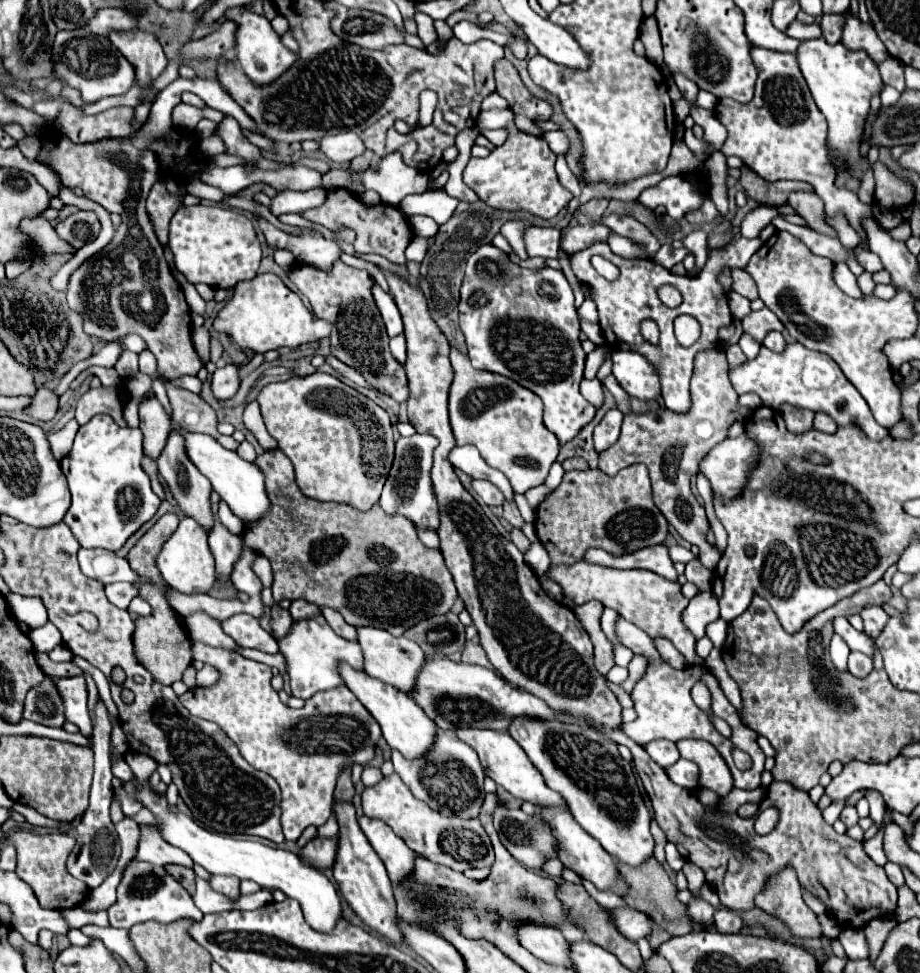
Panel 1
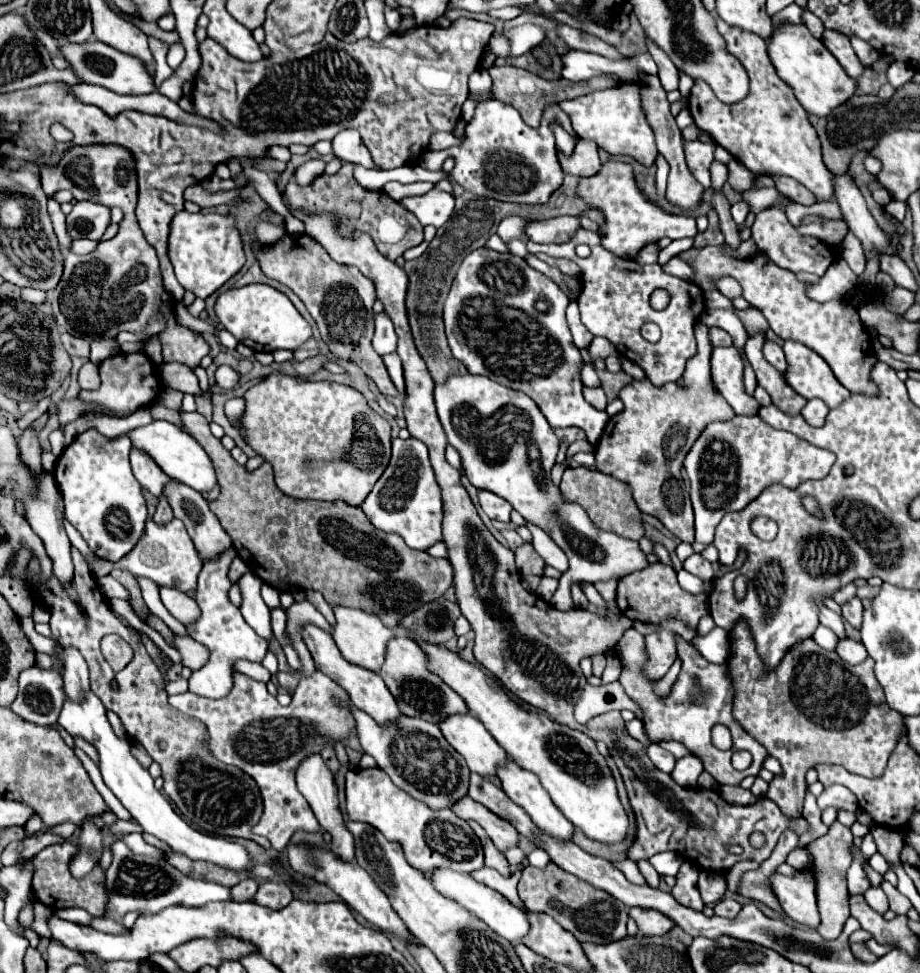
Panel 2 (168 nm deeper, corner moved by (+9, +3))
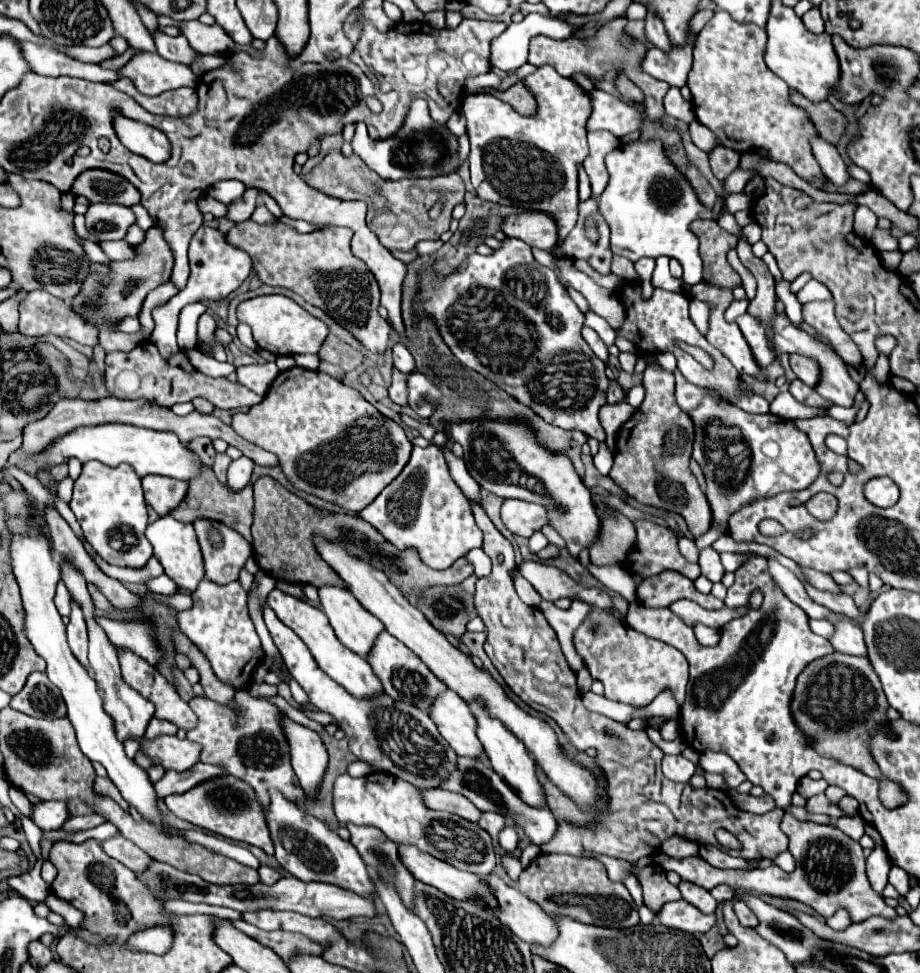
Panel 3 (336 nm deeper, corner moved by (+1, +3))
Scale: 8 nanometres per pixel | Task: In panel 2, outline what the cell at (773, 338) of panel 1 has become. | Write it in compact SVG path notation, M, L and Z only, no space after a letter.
M771 341L765 343L765 359L775 365L779 371L785 371L787 369L787 361L785 361L785 355L783 355L783 349Z

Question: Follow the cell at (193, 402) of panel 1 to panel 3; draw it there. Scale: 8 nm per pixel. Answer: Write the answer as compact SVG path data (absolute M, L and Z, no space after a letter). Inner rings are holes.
M261 477L255 483L255 507L253 507L253 551L255 561L277 581L287 583L303 583L303 585L315 585L317 589L321 585L335 585L341 589L347 589L345 581L323 561L319 551L315 549L313 537L325 535L325 539L333 541L335 545L343 547L349 555L367 561L375 569L383 571L387 579L399 587L403 595L409 593L421 593L433 585L459 585L463 579L467 579L473 573L473 565L469 565L463 557L457 559L449 569L437 571L419 559L419 553L415 549L397 549L393 543L389 543L373 525L369 525L361 517L353 517L347 513L317 513L313 505L297 497L295 493L287 491L279 481L273 477ZM267 483L267 487L263 487ZM257 489L263 489L265 493L257 493ZM269 491L269 493L267 493Z

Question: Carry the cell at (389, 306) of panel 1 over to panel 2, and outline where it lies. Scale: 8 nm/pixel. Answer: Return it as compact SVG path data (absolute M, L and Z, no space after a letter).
M385 313L375 315L375 337L373 337L373 349L383 357L387 353L393 353L397 349L397 335L393 329L393 323Z

